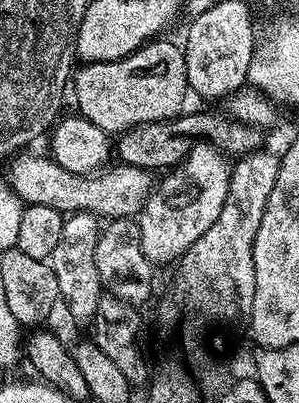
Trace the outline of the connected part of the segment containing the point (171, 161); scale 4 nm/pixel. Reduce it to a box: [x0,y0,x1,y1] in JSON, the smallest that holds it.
[115,113,262,172]

